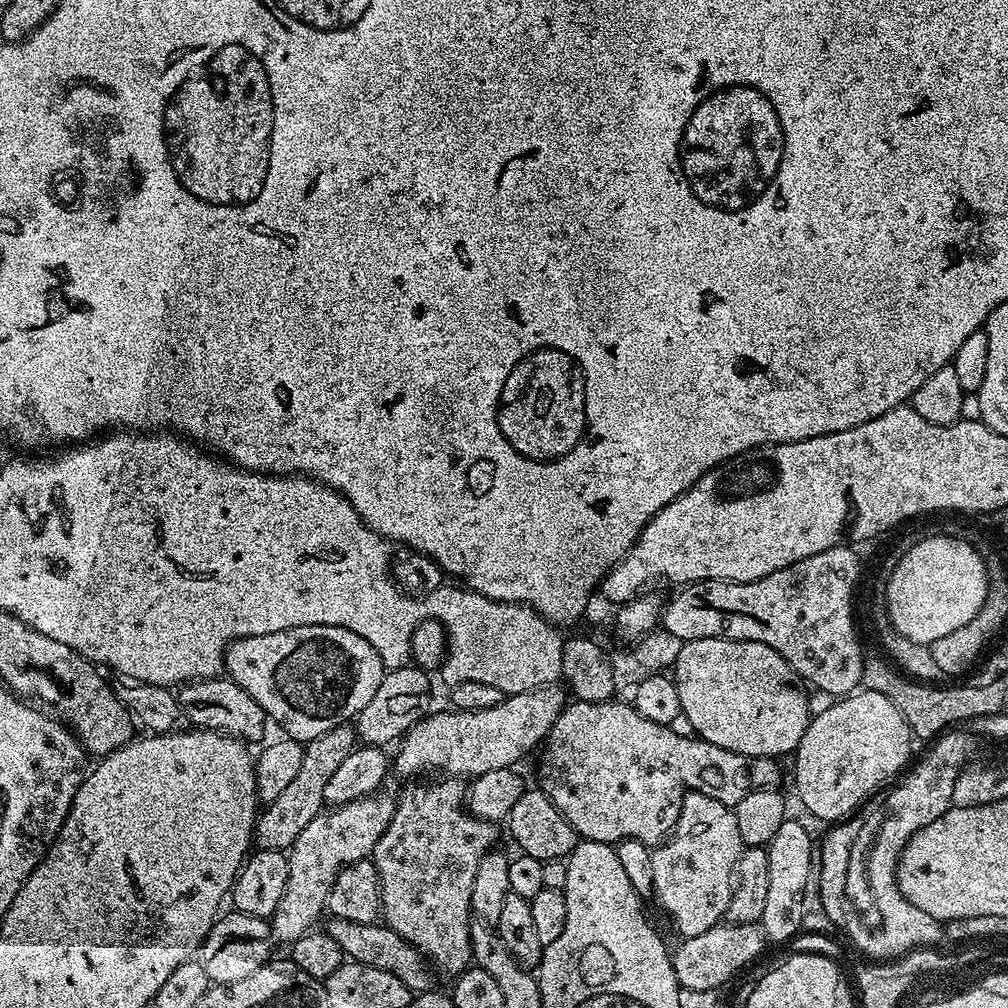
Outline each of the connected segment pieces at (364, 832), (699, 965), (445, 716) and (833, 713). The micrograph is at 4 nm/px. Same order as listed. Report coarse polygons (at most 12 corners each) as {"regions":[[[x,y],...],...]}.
{"regions":[[[373,794],[329,807],[287,849],[270,918],[290,946],[325,911],[330,886],[365,859],[395,808]],[[722,922],[673,951],[681,987],[716,990],[766,946],[756,924]],[[559,683],[490,710],[433,711],[395,772],[475,778],[519,765],[566,703]],[[886,694],[813,715],[794,753],[812,816],[851,817],[905,771],[914,737]]]}

